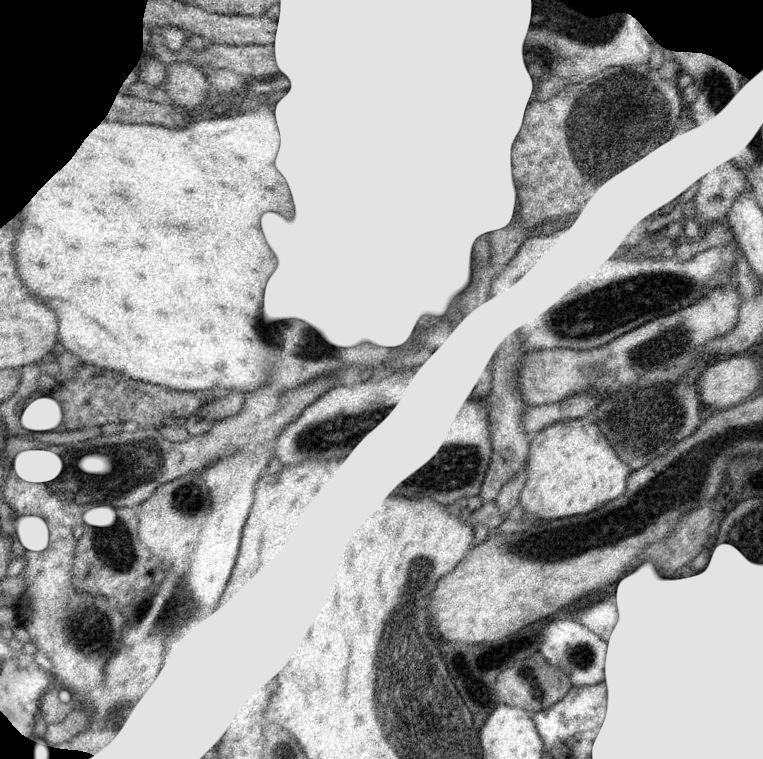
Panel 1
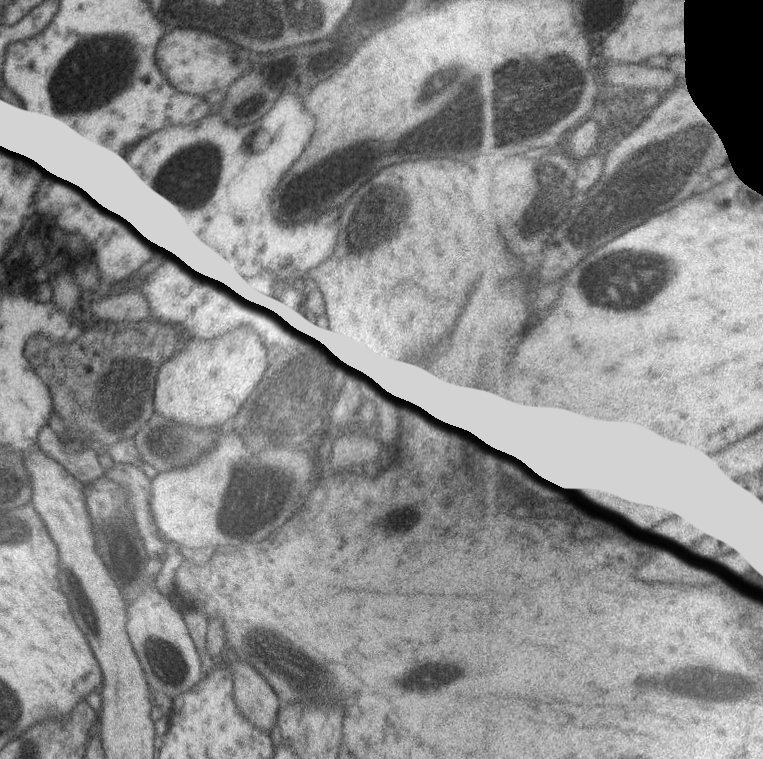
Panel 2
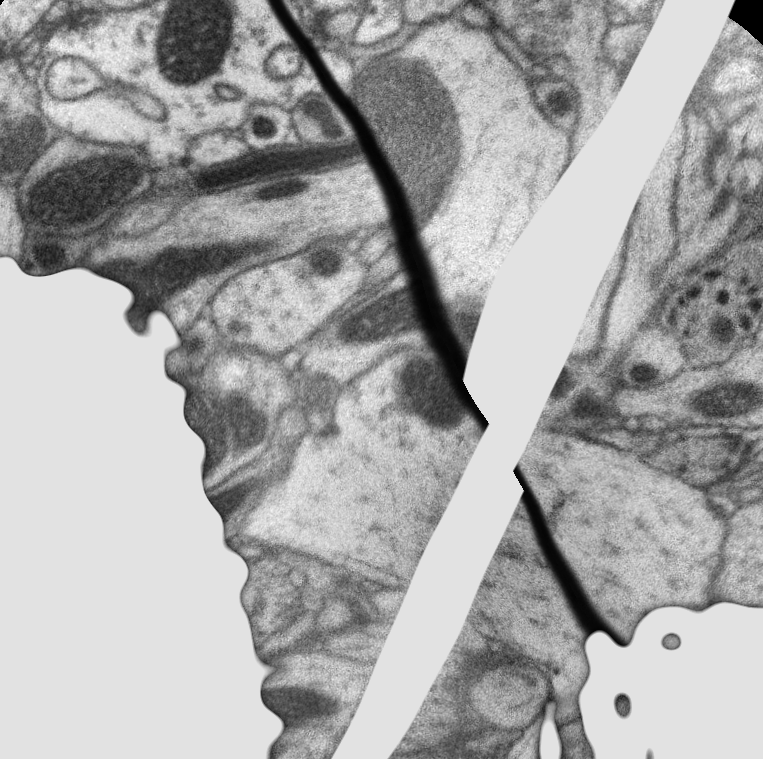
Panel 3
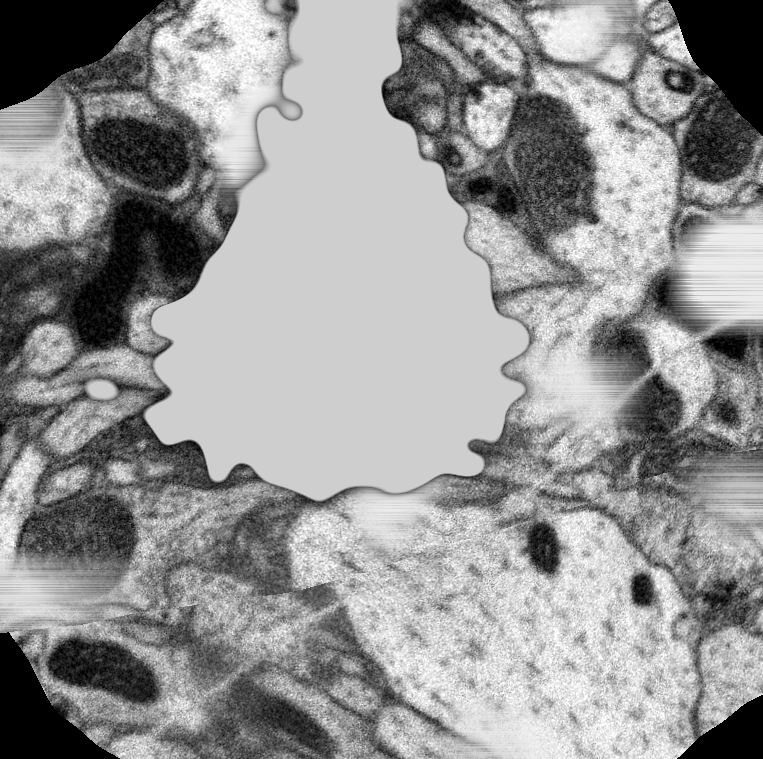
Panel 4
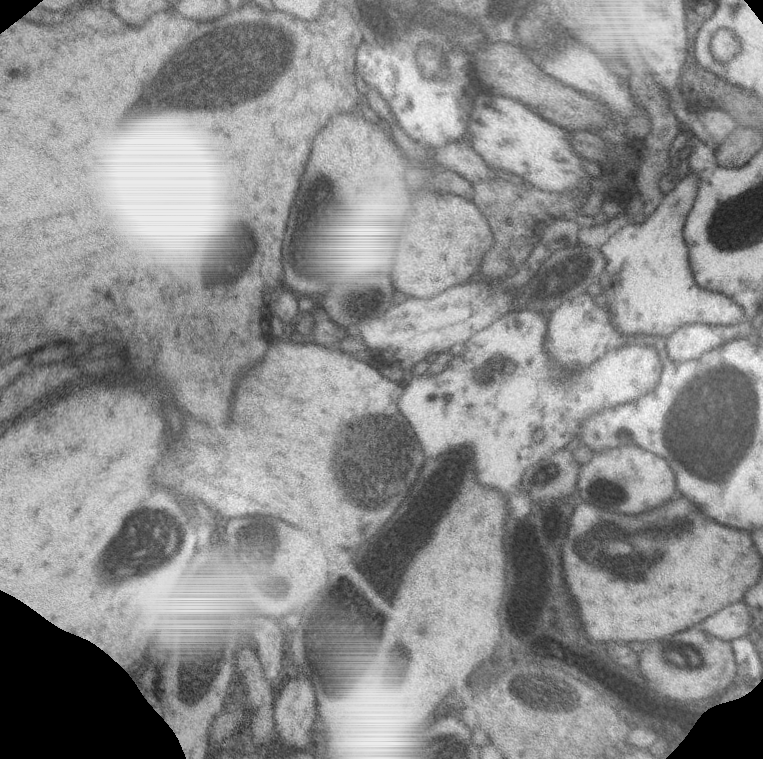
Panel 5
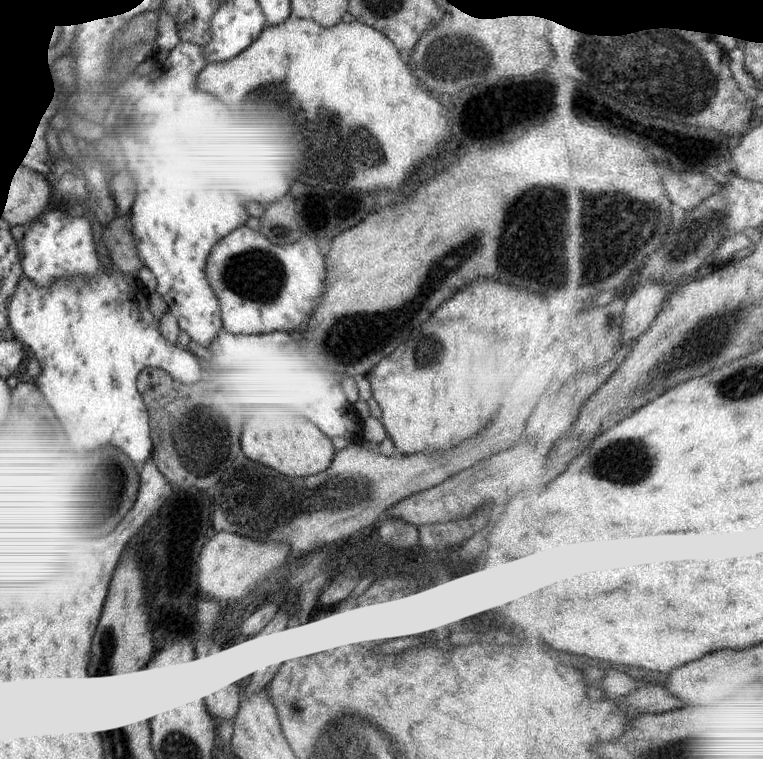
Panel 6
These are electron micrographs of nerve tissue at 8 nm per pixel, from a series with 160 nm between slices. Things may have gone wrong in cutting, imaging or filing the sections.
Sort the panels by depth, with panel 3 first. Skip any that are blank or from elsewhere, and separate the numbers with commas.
3, 1, 4, 6, 2, 5

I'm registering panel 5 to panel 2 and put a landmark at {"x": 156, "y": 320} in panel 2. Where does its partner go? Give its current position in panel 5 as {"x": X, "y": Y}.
{"x": 530, "y": 258}

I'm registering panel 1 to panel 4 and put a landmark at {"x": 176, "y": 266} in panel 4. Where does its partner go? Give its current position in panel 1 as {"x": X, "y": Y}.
{"x": 716, "y": 439}

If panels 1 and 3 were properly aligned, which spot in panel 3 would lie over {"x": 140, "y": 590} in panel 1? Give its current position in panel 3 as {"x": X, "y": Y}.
{"x": 696, "y": 274}

